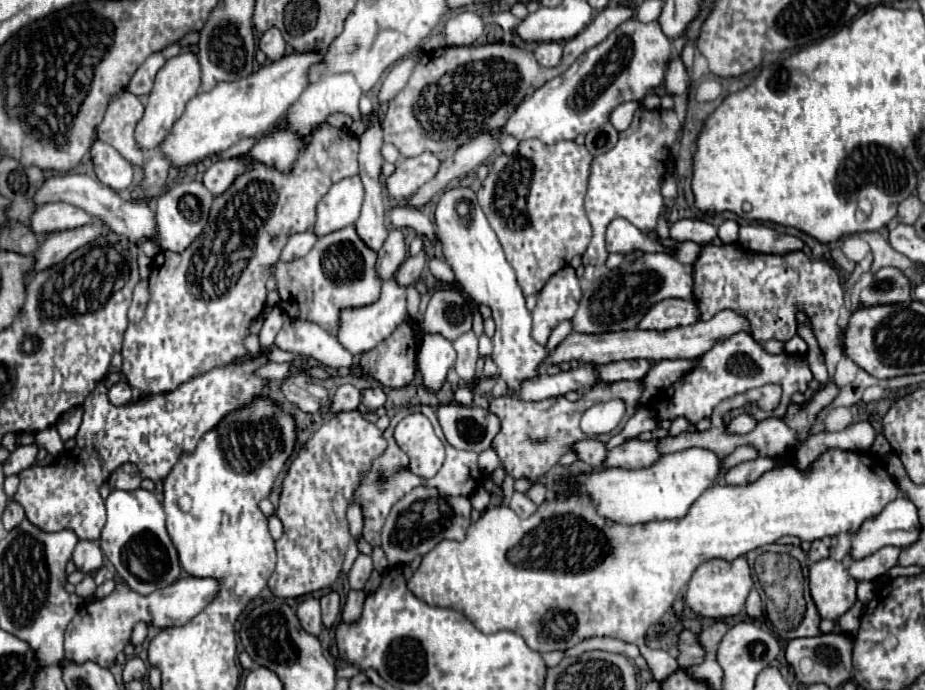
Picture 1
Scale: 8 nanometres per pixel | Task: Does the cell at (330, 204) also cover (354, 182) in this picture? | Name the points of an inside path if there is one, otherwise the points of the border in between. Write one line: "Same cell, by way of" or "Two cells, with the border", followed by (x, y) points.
Same cell, by way of (344, 191)

